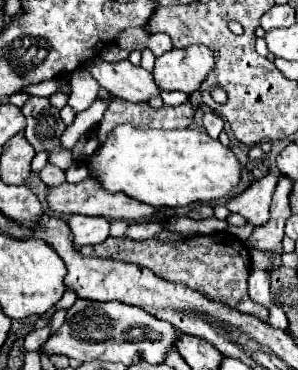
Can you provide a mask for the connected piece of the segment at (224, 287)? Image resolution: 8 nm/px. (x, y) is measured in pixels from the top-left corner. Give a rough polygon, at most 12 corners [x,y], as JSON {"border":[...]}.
{"border":[[226,232],[106,238],[82,256],[132,262],[244,314],[250,250]]}

